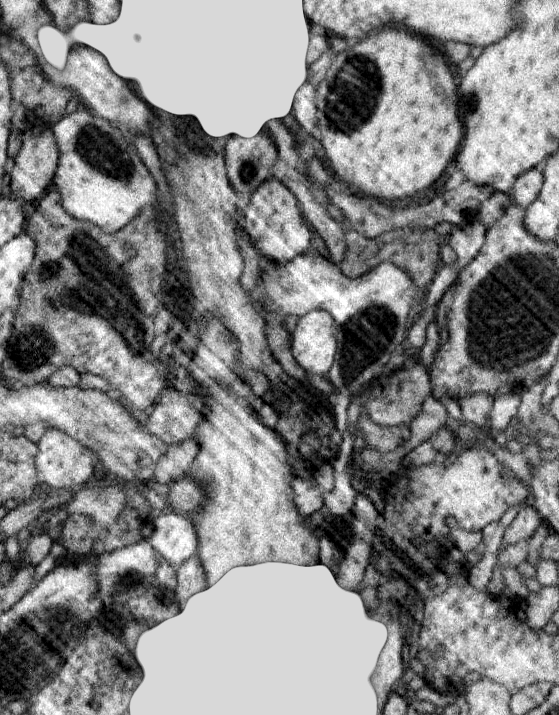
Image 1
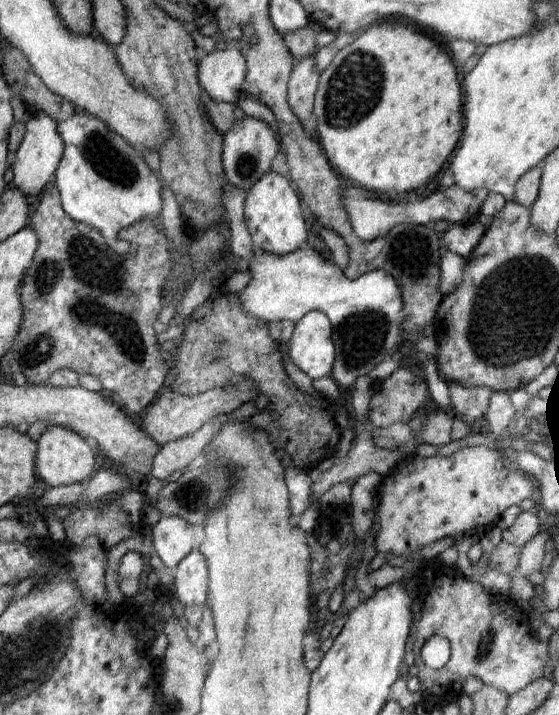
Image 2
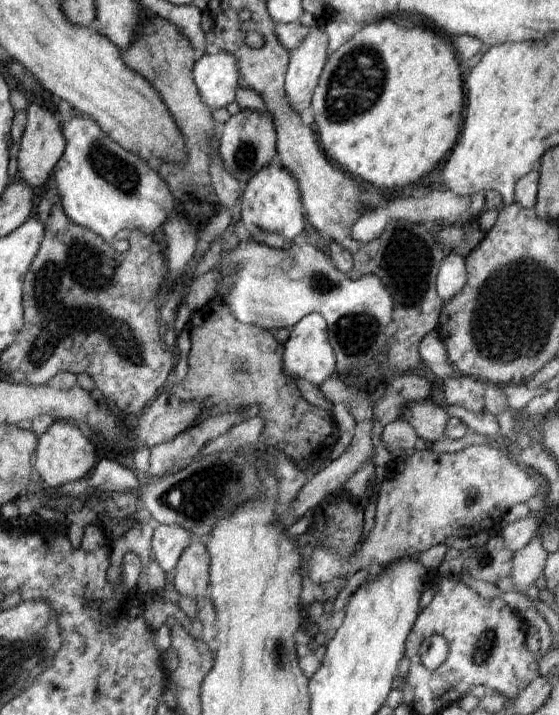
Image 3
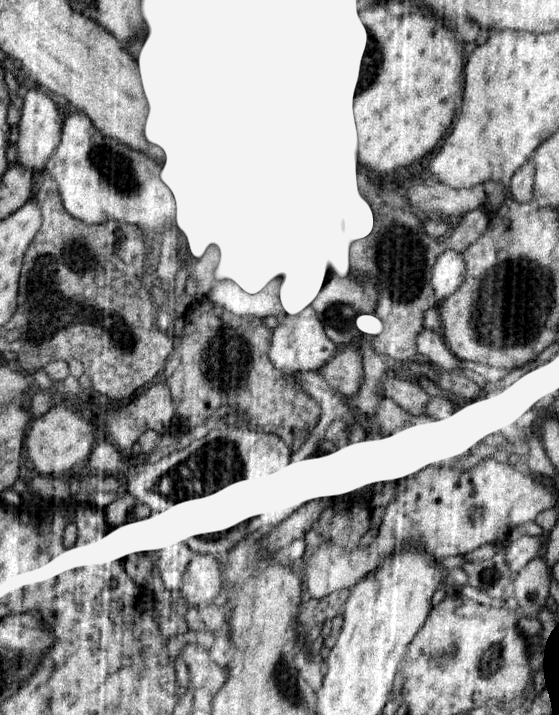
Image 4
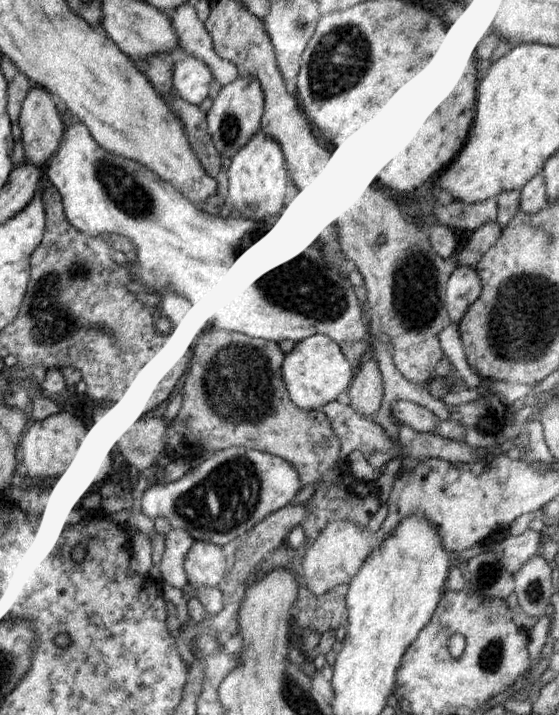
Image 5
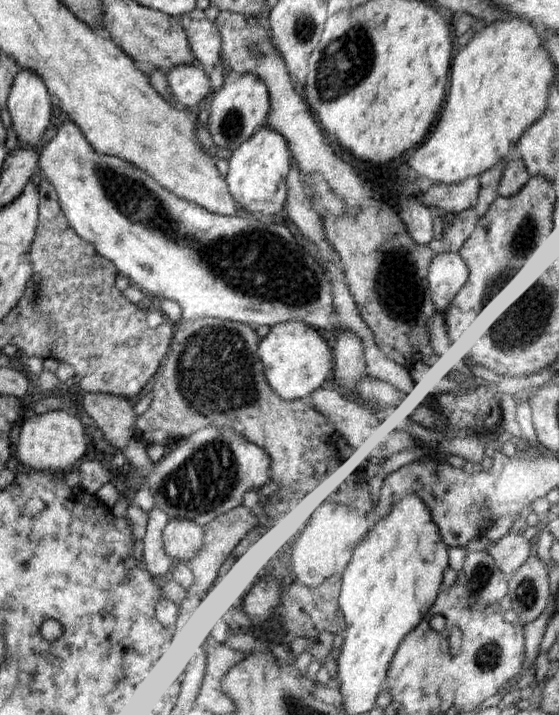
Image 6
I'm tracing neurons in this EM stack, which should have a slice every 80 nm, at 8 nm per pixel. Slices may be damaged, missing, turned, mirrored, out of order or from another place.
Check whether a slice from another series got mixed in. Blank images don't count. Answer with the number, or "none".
none

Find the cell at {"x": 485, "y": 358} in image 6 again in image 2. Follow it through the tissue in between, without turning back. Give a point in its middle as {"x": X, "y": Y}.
{"x": 501, "y": 328}

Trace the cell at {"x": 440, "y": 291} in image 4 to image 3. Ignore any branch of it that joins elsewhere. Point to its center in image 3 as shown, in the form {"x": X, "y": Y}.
{"x": 452, "y": 277}

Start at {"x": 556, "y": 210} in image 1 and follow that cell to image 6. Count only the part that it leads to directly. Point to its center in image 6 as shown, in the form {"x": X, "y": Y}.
{"x": 548, "y": 147}

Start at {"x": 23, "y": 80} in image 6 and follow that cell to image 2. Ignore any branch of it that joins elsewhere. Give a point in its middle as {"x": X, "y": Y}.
{"x": 42, "y": 149}

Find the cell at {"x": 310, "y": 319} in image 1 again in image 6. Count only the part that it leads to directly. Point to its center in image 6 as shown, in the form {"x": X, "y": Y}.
{"x": 297, "y": 358}

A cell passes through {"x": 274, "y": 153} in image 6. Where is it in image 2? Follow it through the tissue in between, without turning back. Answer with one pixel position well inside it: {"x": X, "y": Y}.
{"x": 273, "y": 215}

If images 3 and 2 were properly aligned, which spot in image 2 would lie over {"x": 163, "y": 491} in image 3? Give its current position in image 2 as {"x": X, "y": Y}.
{"x": 163, "y": 491}

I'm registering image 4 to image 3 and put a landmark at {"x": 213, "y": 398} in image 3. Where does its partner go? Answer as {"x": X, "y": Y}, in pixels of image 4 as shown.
{"x": 207, "y": 385}

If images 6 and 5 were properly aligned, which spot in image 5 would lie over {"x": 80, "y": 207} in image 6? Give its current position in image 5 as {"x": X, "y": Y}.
{"x": 85, "y": 212}

